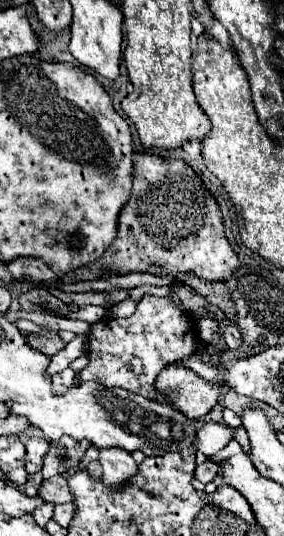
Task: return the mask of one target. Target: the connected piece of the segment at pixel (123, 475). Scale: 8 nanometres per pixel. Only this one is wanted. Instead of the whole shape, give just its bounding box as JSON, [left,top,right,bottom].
[100,448,138,486]

